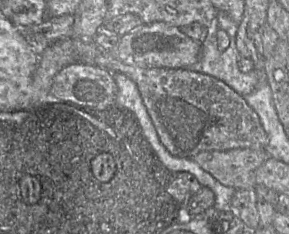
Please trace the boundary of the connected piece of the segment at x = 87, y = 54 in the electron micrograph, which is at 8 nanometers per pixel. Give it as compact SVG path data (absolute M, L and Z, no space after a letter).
M72 36L65 40L73 41L74 60L77 63L95 65L111 73L122 73L136 83L160 142L171 155L192 159L201 151L265 149L268 137L258 115L243 96L223 81L185 68L125 64L99 47L95 39Z

